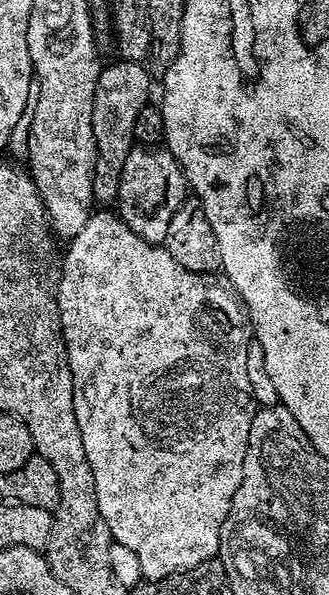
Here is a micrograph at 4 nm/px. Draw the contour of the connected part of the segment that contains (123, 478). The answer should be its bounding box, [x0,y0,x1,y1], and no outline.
[58,213,256,579]

